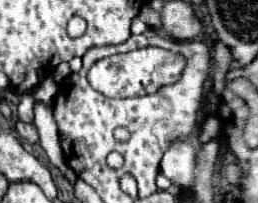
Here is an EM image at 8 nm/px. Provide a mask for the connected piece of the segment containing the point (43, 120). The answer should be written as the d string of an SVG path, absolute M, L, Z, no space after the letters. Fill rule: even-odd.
M35 101L35 125L37 125L37 131L39 131L39 143L41 147L45 149L49 161L59 167L63 171L63 175L73 183L77 179L77 175L67 167L65 163L65 155L59 147L59 133L57 133L57 125L53 121L53 113L51 113L51 107L43 101Z

